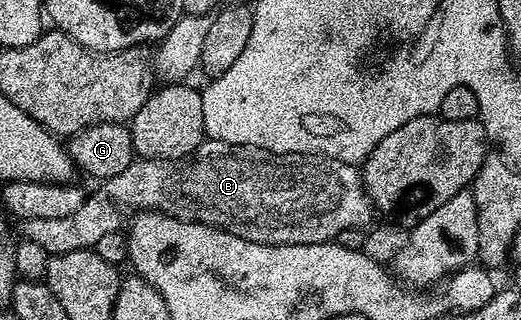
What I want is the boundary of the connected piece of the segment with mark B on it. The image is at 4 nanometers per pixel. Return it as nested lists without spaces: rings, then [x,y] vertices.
[[[204,140],[186,158],[136,157],[129,168],[125,168],[125,172],[106,179],[100,186],[103,187],[92,198],[91,195],[84,197],[77,212],[69,212],[69,216],[57,216],[57,220],[45,223],[48,255],[94,248],[105,232],[120,229],[119,205],[130,212],[157,210],[170,218],[180,218],[182,222],[204,222],[206,226],[219,226],[245,240],[264,242],[270,246],[330,242],[346,229],[366,227],[373,215],[371,198],[363,187],[363,175],[350,162],[309,154],[274,154],[268,150],[258,150],[256,146],[238,146],[214,140]]]

